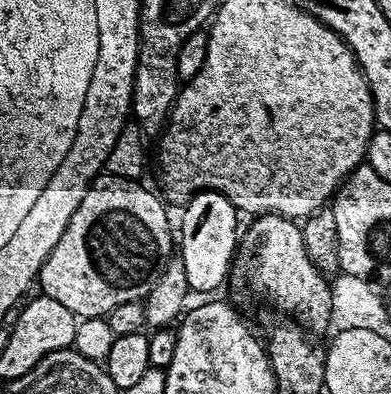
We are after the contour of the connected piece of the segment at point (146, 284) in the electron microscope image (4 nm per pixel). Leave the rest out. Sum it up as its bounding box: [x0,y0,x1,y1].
[36,173,176,320]

